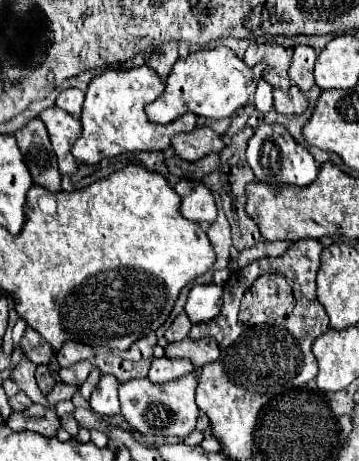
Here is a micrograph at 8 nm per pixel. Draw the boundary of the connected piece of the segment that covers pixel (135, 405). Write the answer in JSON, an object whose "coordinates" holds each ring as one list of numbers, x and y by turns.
{"coordinates":[[187,373,171,383,157,385,145,379,131,379,127,383,121,383,119,387,119,401,121,401,121,413,125,421,137,429,143,435,155,435,155,437,187,437,191,431,195,431,195,423,199,417,199,407,195,403,195,391,199,385,199,373]]}

